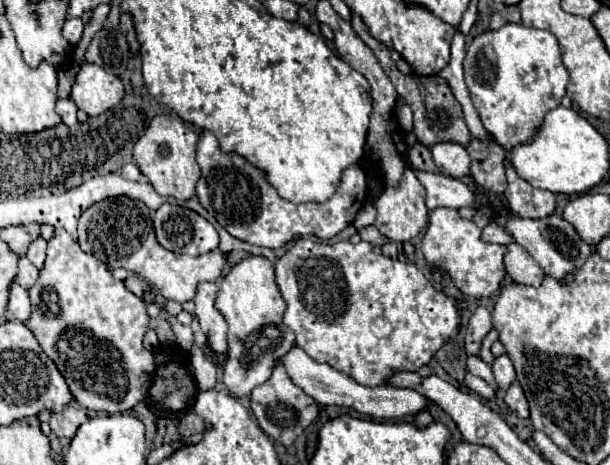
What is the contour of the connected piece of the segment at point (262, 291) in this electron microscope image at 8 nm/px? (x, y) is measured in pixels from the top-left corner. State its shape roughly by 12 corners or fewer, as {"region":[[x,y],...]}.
{"region":[[249,255],[217,281],[233,397],[295,345],[273,261]]}

